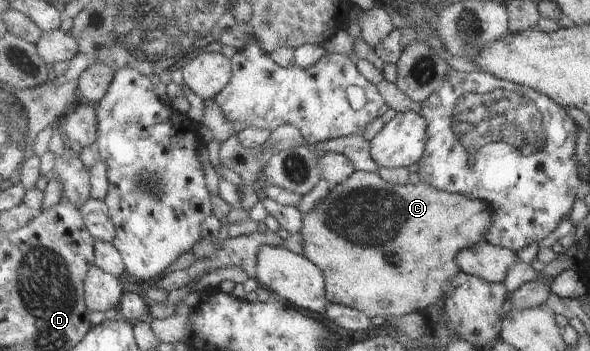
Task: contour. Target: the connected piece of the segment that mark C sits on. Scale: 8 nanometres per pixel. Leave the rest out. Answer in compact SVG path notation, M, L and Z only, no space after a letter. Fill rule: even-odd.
M357 171L342 184L331 187L330 194L324 198L312 212L303 215L303 226L300 230L302 235L302 246L304 246L304 256L310 259L325 274L327 286L327 299L330 303L342 304L360 312L364 312L370 318L376 317L404 317L416 312L423 312L431 305L436 305L440 298L444 296L444 286L460 272L460 265L457 263L457 256L460 250L470 248L474 244L480 244L485 240L486 228L492 224L494 210L490 204L477 198L468 198L462 194L448 194L440 192L427 182L420 181L418 184L411 182L405 185L393 185L386 182L379 173Z

